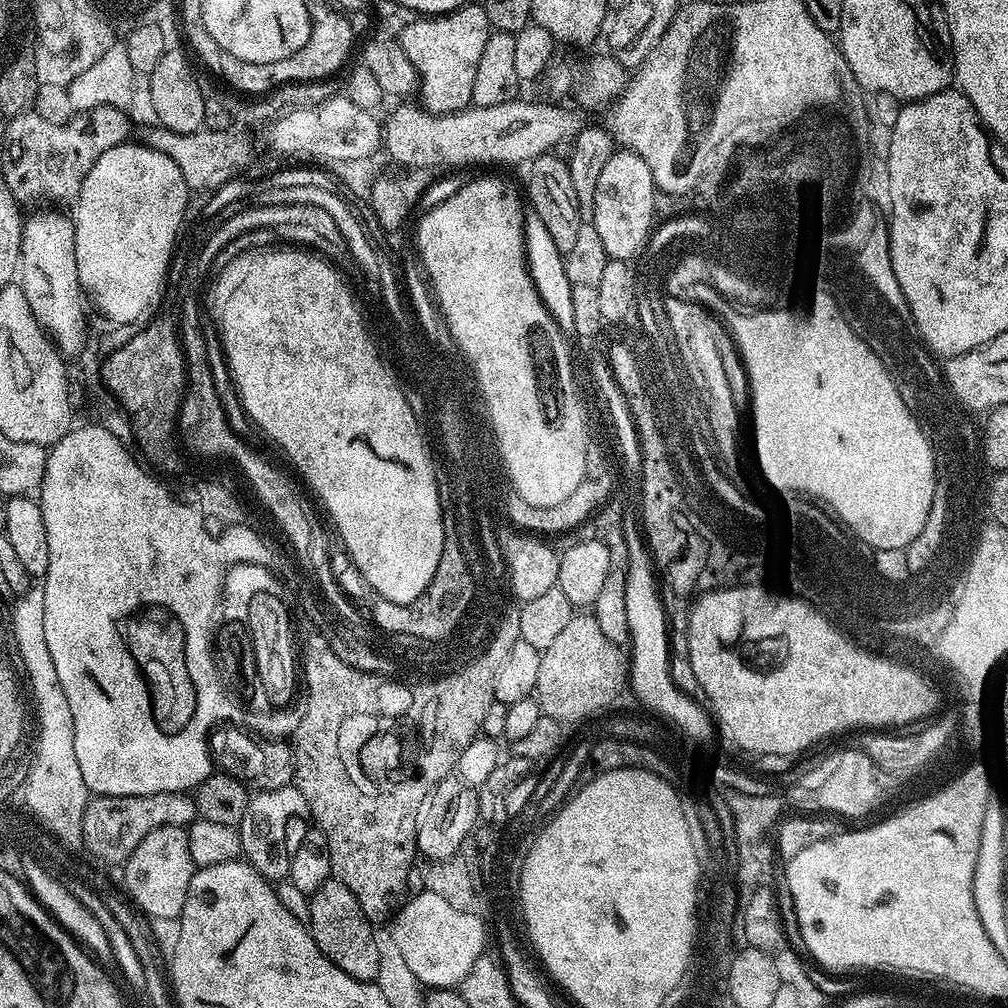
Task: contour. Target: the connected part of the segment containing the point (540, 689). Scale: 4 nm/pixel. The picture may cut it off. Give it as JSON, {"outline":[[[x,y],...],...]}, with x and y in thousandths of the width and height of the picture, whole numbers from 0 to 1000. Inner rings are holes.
{"outline":[[[568,610],[567,616],[550,633],[547,641],[536,649],[534,661],[534,677],[532,678],[531,692],[536,697],[536,705],[541,710],[555,714],[557,719],[579,716],[579,708],[588,706],[588,703],[599,699],[613,682],[620,682],[625,671],[625,655],[620,648],[611,647],[607,640],[603,639],[602,631],[593,622],[590,610]]]}

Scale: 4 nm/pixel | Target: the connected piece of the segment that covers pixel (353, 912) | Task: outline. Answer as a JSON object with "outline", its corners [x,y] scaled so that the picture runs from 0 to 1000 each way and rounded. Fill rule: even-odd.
{"outline":[[[326,871],[314,885],[309,886],[304,920],[310,926],[315,942],[319,942],[319,946],[327,950],[335,962],[347,966],[347,970],[352,972],[372,973],[376,938],[375,929],[369,926],[370,914],[363,911],[359,899],[355,899],[355,891],[351,891],[351,887],[347,887],[337,873]]]}

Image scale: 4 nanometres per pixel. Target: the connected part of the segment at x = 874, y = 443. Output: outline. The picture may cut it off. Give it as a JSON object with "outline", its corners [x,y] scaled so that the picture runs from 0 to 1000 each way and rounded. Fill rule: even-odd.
{"outline":[[[754,308],[751,313],[726,313],[720,317],[720,325],[725,330],[728,341],[734,344],[734,353],[738,356],[738,365],[742,368],[742,381],[746,384],[746,429],[750,432],[750,456],[754,459],[754,470],[763,475],[764,480],[790,482],[801,488],[808,488],[818,496],[824,497],[832,505],[833,511],[841,516],[843,529],[853,536],[858,536],[865,546],[877,544],[900,545],[903,534],[913,524],[920,508],[922,489],[925,487],[924,456],[921,445],[909,427],[909,422],[901,416],[901,411],[889,396],[888,389],[878,377],[872,361],[862,353],[845,332],[842,332],[839,321],[829,317],[829,313],[806,313],[806,317],[794,317],[794,321],[778,321],[766,316],[765,310]]]}

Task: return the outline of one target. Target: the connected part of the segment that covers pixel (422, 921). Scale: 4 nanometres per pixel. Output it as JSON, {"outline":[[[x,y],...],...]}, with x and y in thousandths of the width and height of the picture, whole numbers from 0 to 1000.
{"outline":[[[426,883],[402,894],[388,917],[388,937],[397,942],[415,975],[423,980],[451,981],[459,977],[470,954],[482,942],[484,922],[479,919],[475,906],[460,902]]]}

